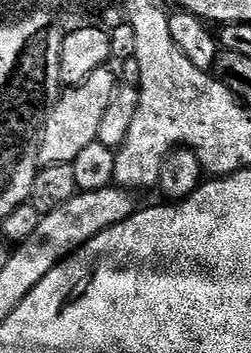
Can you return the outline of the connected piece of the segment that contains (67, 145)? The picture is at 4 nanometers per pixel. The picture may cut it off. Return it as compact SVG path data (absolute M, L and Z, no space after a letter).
M112 68L96 69L83 79L83 83L66 88L51 107L41 132L39 143L38 166L55 163L73 164L75 155L79 155L91 143L97 141L99 122L107 111L107 103L111 103L111 95L117 90L119 77Z

